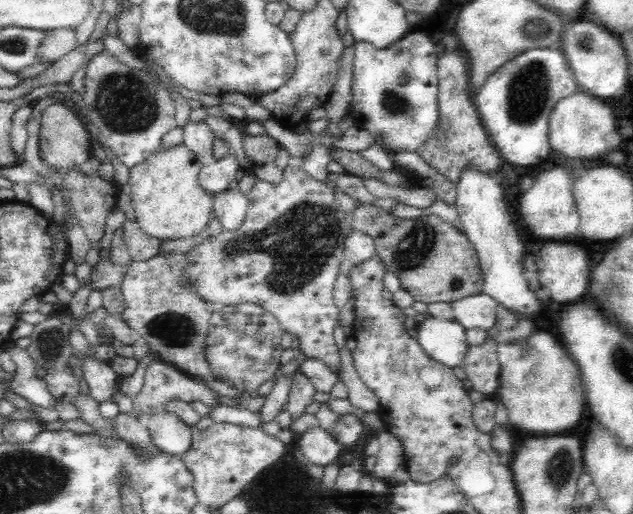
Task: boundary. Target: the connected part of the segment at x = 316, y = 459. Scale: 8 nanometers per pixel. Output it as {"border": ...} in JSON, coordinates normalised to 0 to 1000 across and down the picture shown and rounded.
{"border":[[[490,829],[464,858],[483,891],[502,907],[515,907],[531,897],[542,877],[537,864],[509,829]]]}

